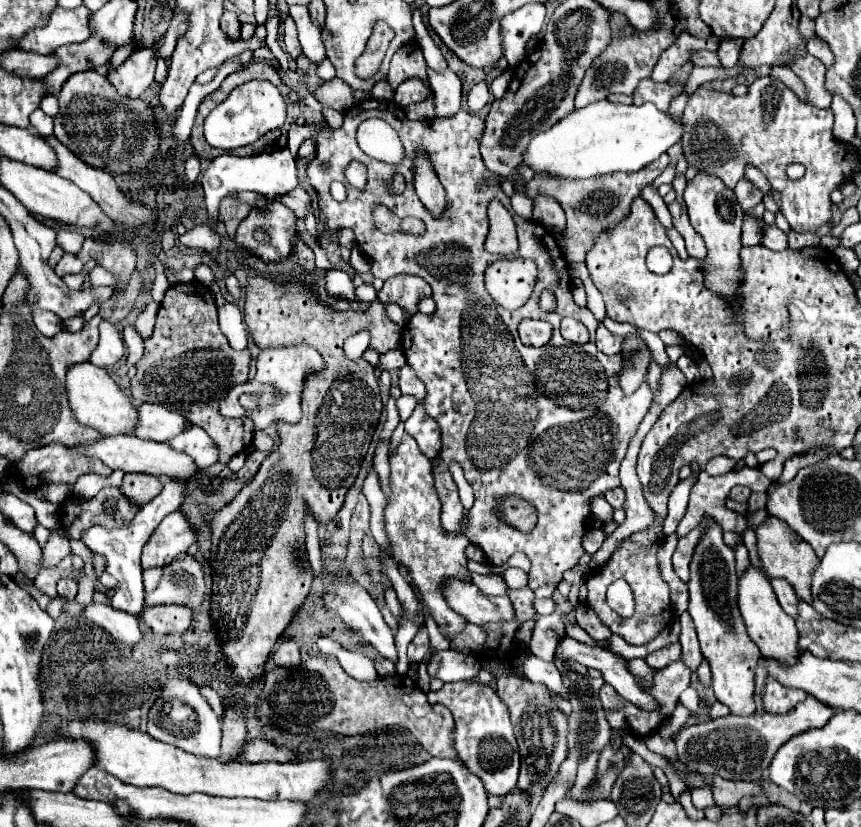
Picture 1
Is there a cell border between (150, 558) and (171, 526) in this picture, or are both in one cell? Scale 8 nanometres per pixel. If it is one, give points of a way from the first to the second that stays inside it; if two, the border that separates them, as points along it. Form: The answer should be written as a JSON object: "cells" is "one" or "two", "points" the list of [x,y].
{"cells":"one","points":[[156,538]]}

